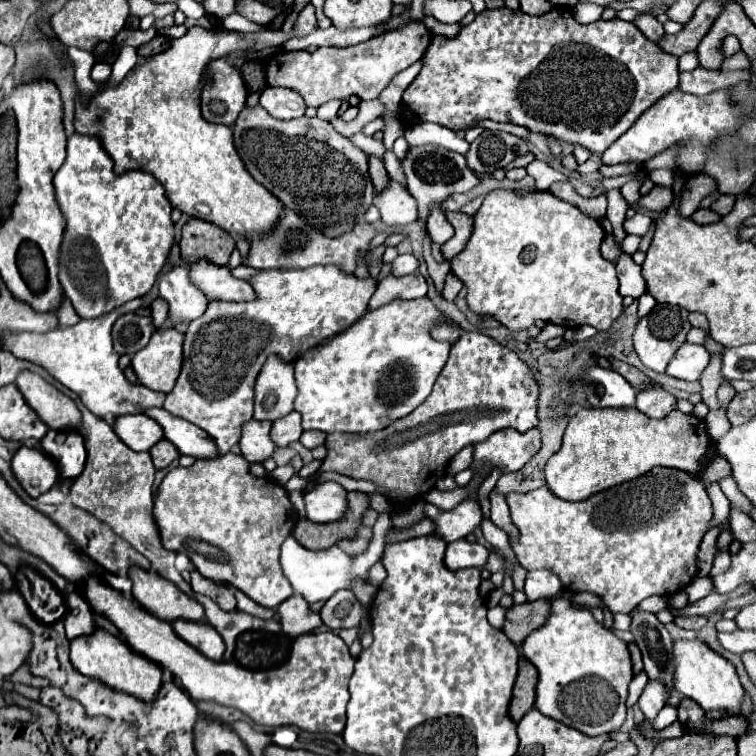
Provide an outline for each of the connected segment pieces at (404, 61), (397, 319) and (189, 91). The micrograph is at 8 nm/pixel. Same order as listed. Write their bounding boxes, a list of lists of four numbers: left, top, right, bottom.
[[266,21,432,107],[294,297,452,433],[74,27,282,239]]

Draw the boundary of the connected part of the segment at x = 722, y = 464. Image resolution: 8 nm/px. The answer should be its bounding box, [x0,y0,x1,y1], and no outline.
[702,457,732,483]

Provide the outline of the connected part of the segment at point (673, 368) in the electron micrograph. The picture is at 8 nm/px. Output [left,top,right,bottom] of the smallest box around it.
[666,343,710,381]

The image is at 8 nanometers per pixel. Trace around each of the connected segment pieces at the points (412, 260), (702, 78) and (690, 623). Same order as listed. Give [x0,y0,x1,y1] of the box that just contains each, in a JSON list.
[[392,255,418,277],[678,67,750,95],[676,617,708,631]]

